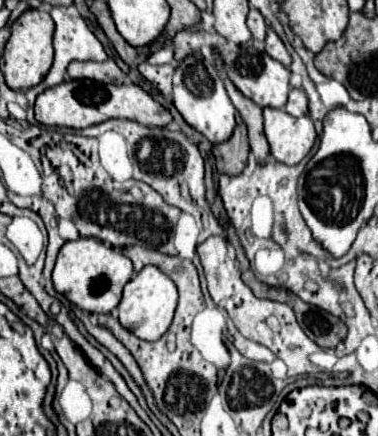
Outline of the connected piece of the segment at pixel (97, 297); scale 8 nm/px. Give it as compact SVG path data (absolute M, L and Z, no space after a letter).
M93 237L67 241L61 247L53 269L53 285L57 293L65 295L73 305L89 313L113 311L119 305L123 287L131 277L133 277L131 259L127 259L123 253L115 253L111 247L105 247L99 239Z

